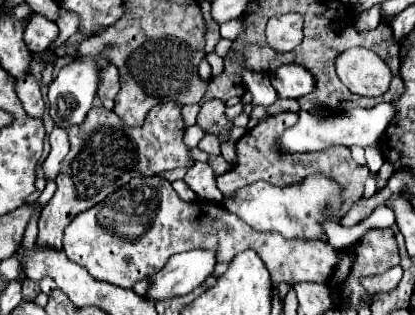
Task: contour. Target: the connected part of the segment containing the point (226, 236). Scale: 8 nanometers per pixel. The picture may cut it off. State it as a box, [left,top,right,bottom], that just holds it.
[63,175,337,289]

